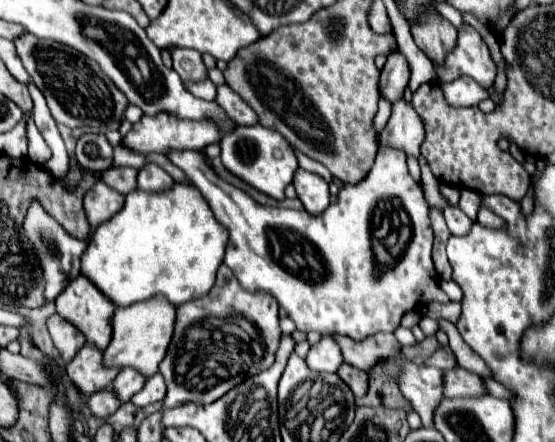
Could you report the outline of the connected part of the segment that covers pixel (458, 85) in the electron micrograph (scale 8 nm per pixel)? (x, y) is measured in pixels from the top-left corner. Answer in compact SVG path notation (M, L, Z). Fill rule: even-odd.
M457 77L451 83L439 83L439 87L451 107L471 107L487 99L487 91L479 87L479 83L475 83L471 77Z

